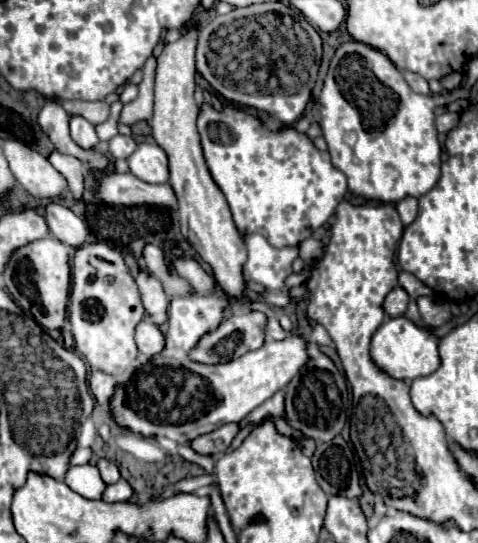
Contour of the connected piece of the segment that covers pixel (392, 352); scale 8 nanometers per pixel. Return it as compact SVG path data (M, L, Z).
M390 317L378 327L378 331L372 337L370 355L372 355L372 361L382 371L404 381L412 381L416 377L434 373L440 367L438 337L434 337L434 333L428 327L418 327L406 317Z

